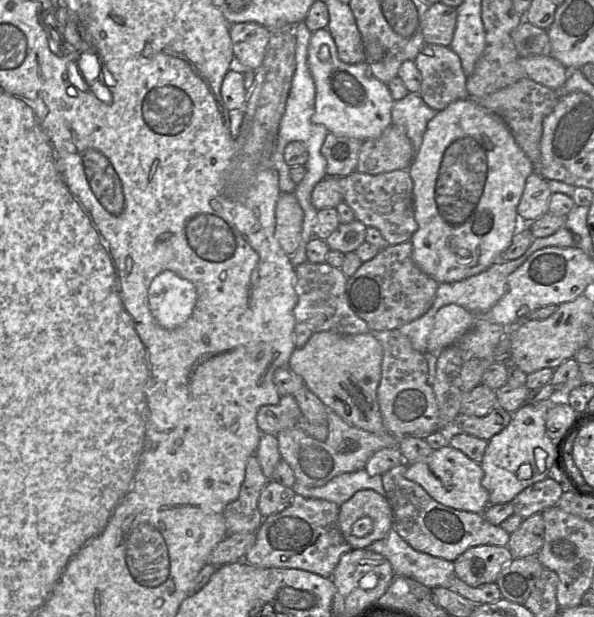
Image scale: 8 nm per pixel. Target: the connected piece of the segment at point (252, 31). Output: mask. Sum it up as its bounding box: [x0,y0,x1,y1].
[230,22,270,71]

